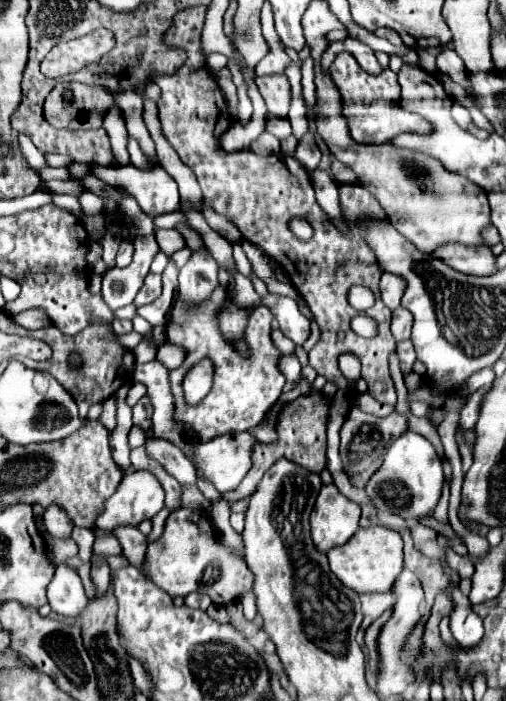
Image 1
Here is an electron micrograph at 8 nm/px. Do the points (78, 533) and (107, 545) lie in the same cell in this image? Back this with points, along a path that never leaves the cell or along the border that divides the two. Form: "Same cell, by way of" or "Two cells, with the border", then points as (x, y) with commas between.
Two cells, with the border (95, 557), (92, 551), (92, 547), (97, 536)

